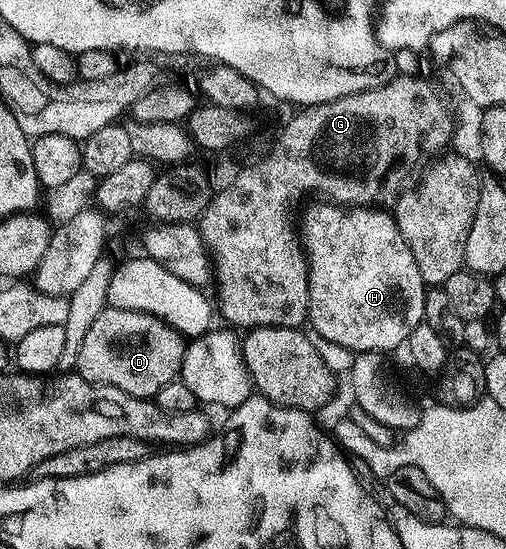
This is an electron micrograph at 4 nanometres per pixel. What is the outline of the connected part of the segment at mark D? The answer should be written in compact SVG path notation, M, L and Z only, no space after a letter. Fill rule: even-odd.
M107 306L100 318L92 322L88 334L84 334L84 342L80 342L76 372L93 384L116 386L124 394L153 398L160 386L168 386L179 375L185 352L186 344L179 333L162 320L143 312Z

